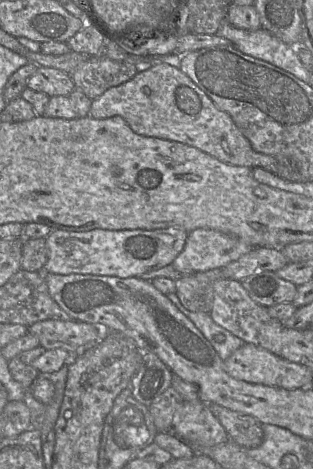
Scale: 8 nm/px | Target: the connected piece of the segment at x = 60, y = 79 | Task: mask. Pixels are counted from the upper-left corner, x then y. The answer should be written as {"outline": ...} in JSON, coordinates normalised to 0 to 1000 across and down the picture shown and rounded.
{"outline":[[[121,143],[89,168],[86,188],[137,196],[153,205],[220,205],[243,188],[224,156],[182,145]]]}

